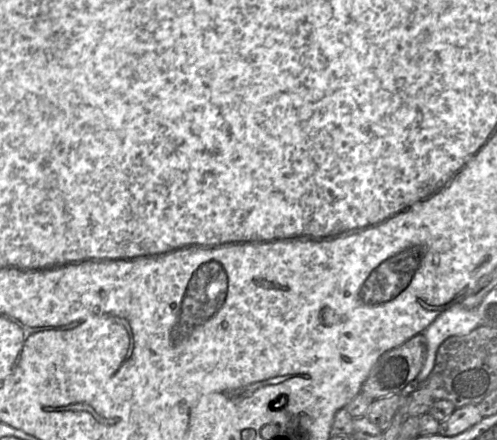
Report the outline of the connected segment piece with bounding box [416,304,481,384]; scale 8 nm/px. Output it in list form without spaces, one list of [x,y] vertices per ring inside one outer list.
[[[455,304],[441,313],[422,332],[427,341],[427,356],[416,381],[423,384],[427,380],[435,365],[437,351],[447,338],[467,335],[480,326],[477,308],[468,310]]]

